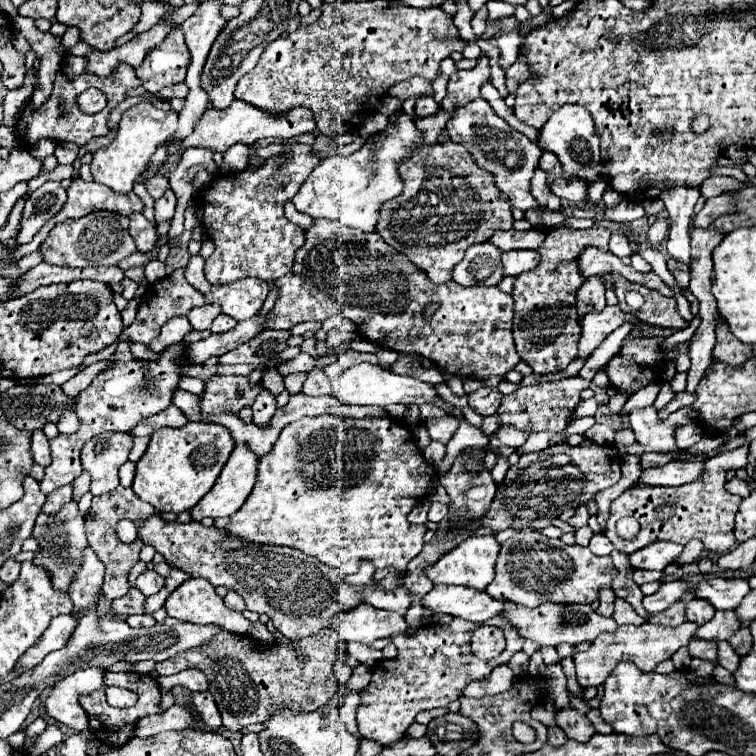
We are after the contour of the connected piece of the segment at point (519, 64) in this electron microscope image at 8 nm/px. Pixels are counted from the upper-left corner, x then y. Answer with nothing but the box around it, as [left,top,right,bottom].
[505,52,533,94]

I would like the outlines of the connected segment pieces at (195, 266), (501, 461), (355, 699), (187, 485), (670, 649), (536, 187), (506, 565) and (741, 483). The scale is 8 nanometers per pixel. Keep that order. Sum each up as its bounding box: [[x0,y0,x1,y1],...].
[[185,256,211,294],[491,456,509,484],[339,692,361,738],[133,422,235,514],[573,622,699,686],[531,168,561,212],[485,540,617,606],[727,478,749,496]]

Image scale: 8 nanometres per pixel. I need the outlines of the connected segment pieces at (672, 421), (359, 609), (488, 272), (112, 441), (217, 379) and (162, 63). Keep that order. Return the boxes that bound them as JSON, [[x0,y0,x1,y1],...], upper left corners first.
[[629,406,697,452],[335,604,409,644],[453,242,503,288],[81,432,133,494],[201,376,261,412],[137,30,189,94]]

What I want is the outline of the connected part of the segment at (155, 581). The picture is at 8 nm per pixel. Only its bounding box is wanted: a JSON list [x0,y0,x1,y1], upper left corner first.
[135,568,163,596]

